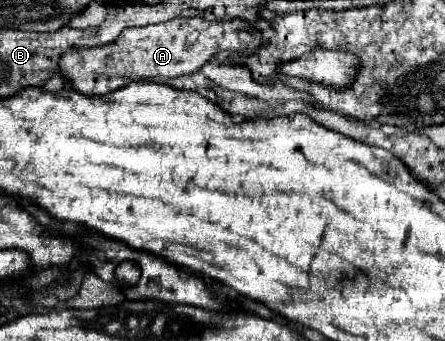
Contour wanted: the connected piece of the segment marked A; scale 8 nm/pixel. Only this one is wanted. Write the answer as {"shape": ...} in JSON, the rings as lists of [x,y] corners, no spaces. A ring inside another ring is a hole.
{"shape":[[[173,18],[163,24],[149,24],[141,28],[125,28],[113,44],[73,50],[61,58],[61,74],[73,82],[81,94],[109,94],[129,82],[175,78],[197,72],[207,60],[223,50],[241,50],[241,32],[253,30],[247,20],[217,20],[209,22],[195,18]]]}

